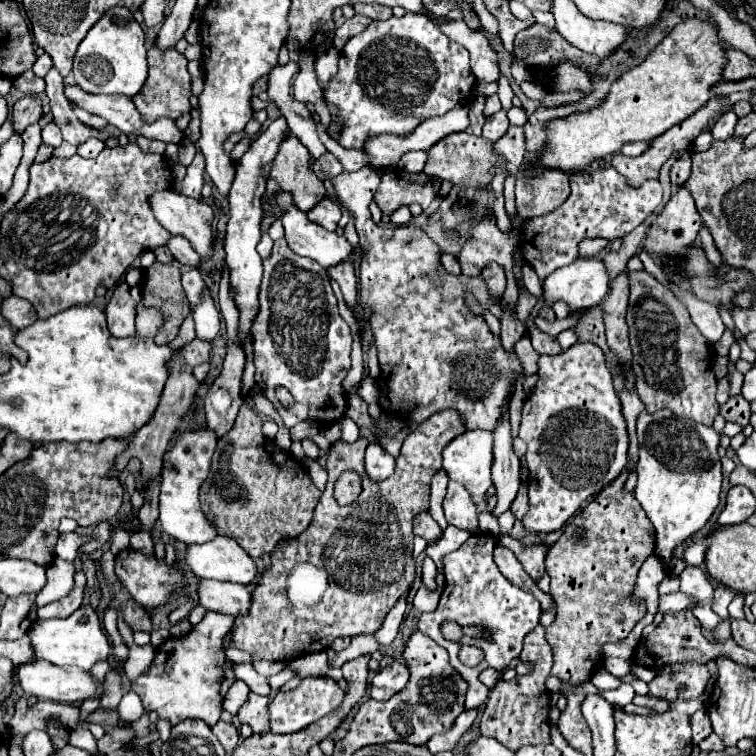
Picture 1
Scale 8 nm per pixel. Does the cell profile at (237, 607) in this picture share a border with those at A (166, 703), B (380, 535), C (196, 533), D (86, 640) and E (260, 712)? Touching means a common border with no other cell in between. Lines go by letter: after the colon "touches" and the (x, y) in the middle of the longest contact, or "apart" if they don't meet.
A: touches (221, 612)
B: touches (248, 607)
C: apart
D: apart
E: apart

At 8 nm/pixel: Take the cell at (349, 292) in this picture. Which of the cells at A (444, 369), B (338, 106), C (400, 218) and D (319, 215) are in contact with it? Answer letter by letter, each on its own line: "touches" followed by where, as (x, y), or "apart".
A: touches (357, 290)
B: apart
C: apart
D: apart

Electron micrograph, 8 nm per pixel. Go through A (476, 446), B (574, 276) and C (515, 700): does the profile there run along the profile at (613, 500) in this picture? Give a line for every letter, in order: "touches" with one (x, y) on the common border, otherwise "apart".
A: apart
B: apart
C: touches (552, 649)

